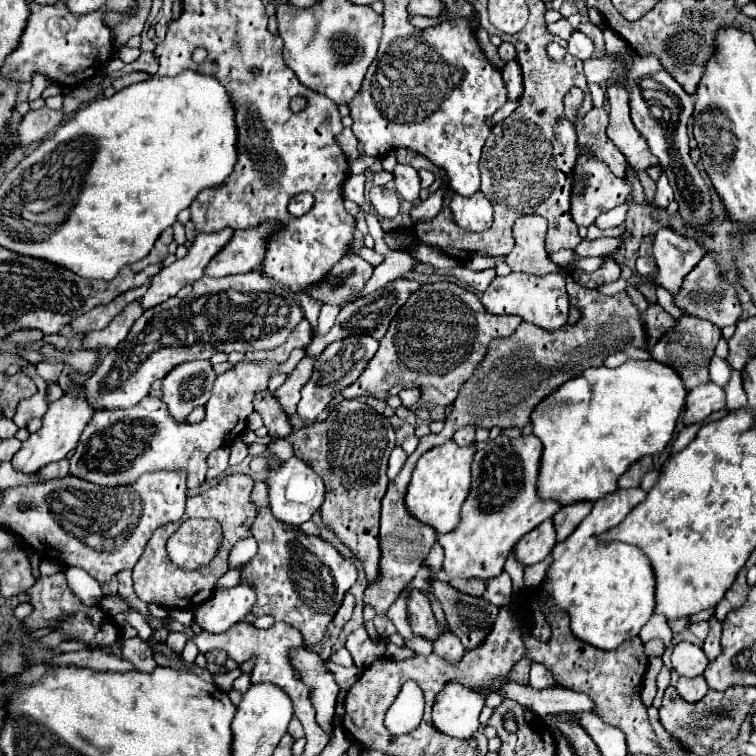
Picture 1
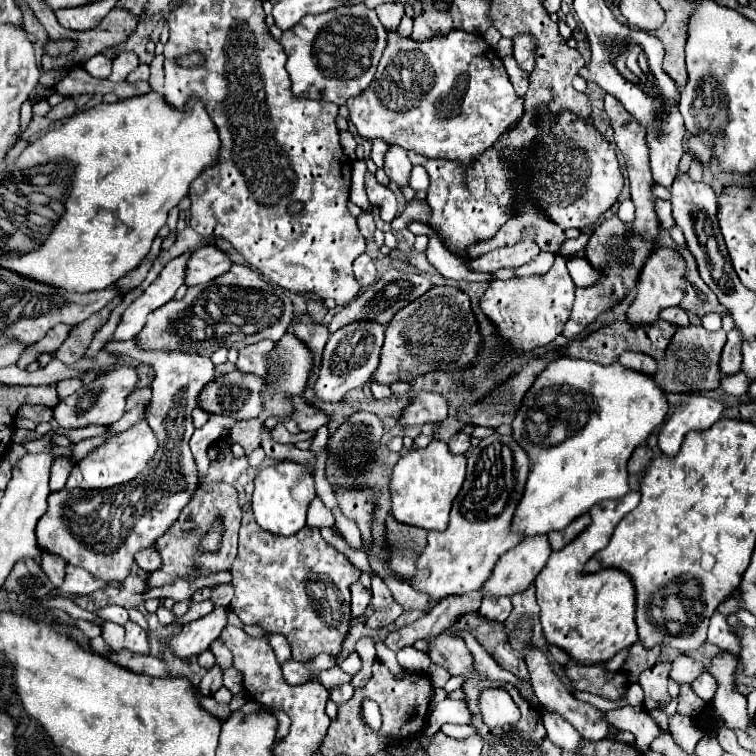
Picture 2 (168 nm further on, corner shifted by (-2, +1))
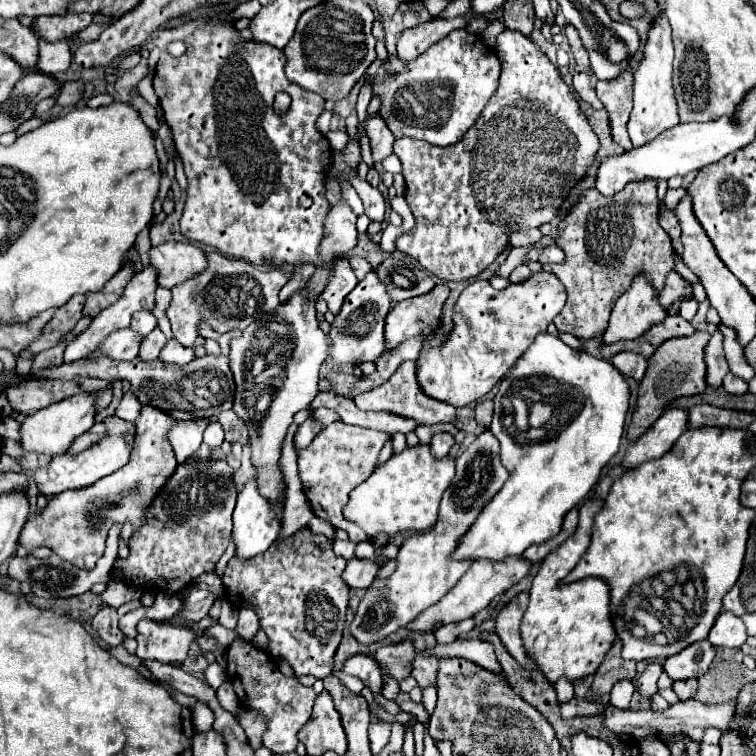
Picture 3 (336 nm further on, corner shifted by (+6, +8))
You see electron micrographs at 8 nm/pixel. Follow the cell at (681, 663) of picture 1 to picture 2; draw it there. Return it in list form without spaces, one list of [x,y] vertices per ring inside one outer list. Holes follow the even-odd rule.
[[[679,654],[675,660],[673,660],[673,668],[671,668],[671,678],[679,684],[691,684],[701,672],[705,670],[705,666],[699,662],[699,660],[693,660],[691,656],[685,656],[685,654]]]

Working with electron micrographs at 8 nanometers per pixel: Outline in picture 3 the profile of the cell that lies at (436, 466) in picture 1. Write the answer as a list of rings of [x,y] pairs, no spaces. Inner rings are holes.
[[[429,445],[407,447],[401,453],[395,453],[387,463],[379,465],[371,479],[351,491],[349,503],[343,507],[343,515],[347,521],[359,525],[369,539],[375,539],[381,533],[393,537],[401,531],[427,531],[437,521],[441,495],[449,487],[453,475],[455,459],[435,459]]]

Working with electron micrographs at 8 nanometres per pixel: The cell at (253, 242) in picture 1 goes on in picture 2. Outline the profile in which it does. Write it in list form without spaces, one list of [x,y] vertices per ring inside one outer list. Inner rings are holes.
[[[219,246],[199,248],[187,264],[185,284],[187,286],[205,284],[217,276],[223,276],[231,266],[233,266],[233,262],[231,262],[229,254],[225,250],[221,250]]]

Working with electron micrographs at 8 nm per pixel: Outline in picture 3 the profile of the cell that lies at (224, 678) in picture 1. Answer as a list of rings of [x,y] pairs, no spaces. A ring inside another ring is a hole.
[[[197,703],[193,709],[193,725],[197,733],[207,733],[213,725],[213,711],[205,703]]]

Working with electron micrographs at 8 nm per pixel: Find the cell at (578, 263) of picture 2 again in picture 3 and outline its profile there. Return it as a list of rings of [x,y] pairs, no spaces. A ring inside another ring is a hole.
[[[547,245],[547,247],[541,249],[537,261],[539,261],[541,265],[543,265],[543,263],[559,263],[559,261],[563,261],[563,251],[561,251],[557,245]]]

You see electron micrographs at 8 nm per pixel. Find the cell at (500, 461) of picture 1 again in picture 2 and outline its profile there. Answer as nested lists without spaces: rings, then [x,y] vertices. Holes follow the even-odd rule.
[[[493,434],[467,450],[467,478],[453,502],[449,526],[445,532],[429,532],[417,574],[411,578],[413,588],[433,600],[483,588],[499,556],[523,540],[523,534],[513,530],[513,516],[525,492],[529,466],[527,452],[511,436]]]

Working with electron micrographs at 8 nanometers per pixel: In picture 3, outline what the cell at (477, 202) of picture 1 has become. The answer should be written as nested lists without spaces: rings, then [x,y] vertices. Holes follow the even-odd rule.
[[[505,29],[495,43],[495,53],[501,61],[501,77],[499,77],[499,87],[493,93],[493,97],[489,99],[487,107],[483,109],[483,113],[479,115],[479,119],[475,121],[475,125],[463,135],[463,139],[455,145],[447,145],[447,147],[439,147],[439,145],[431,145],[427,141],[415,141],[415,139],[397,139],[393,143],[393,153],[401,159],[401,167],[403,167],[403,177],[405,177],[405,201],[411,207],[411,213],[415,217],[415,227],[409,233],[403,233],[395,239],[395,249],[401,253],[411,255],[413,259],[417,259],[421,263],[423,269],[427,269],[429,273],[433,273],[435,277],[443,279],[443,281],[465,281],[465,279],[473,279],[477,277],[481,271],[485,271],[499,253],[503,253],[503,249],[509,245],[509,235],[513,231],[519,229],[531,229],[531,227],[539,227],[543,223],[549,223],[555,215],[557,209],[563,203],[563,197],[567,195],[569,187],[573,187],[583,175],[585,171],[591,167],[595,153],[599,149],[599,139],[593,133],[593,129],[589,127],[585,115],[579,111],[579,103],[573,97],[573,93],[569,91],[569,87],[563,83],[559,69],[549,61],[549,57],[539,49],[539,45],[535,45],[529,37],[523,37],[519,31],[511,31]]]

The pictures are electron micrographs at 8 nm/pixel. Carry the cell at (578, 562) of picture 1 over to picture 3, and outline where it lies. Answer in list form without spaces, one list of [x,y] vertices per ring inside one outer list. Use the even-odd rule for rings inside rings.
[[[589,499],[581,505],[577,531],[545,557],[539,573],[533,577],[529,607],[521,621],[521,639],[525,653],[537,663],[543,677],[551,685],[555,685],[559,677],[575,683],[587,675],[593,675],[615,641],[615,629],[611,627],[609,615],[607,583],[603,583],[603,579],[583,579],[579,583],[559,585],[559,581],[579,563],[583,551],[589,547],[593,517],[601,503],[601,499]]]

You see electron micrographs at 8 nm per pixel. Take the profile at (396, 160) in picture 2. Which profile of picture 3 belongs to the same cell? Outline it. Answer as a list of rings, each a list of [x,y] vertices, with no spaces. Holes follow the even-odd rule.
[[[367,115],[367,119],[365,119],[365,133],[369,137],[371,153],[373,153],[373,161],[375,163],[381,163],[387,155],[393,153],[395,137],[387,129],[387,123],[383,123],[383,119],[379,115],[373,115],[373,117]]]

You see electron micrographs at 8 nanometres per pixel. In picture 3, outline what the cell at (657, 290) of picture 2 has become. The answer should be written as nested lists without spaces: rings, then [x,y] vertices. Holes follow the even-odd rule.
[[[639,277],[617,299],[617,303],[611,311],[609,327],[601,339],[603,339],[603,343],[637,339],[651,325],[663,323],[665,317],[667,317],[667,311],[661,307],[655,289],[651,287],[651,283],[647,283],[643,277]]]

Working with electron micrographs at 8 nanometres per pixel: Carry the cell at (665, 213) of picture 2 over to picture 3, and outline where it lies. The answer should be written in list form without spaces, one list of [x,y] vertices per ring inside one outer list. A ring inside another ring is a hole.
[[[665,209],[663,213],[661,213],[661,217],[659,217],[659,223],[661,223],[661,227],[669,233],[669,237],[675,241],[675,239],[679,239],[681,237],[681,227],[679,227],[679,219],[675,217],[675,213],[673,211],[669,211],[669,209]]]

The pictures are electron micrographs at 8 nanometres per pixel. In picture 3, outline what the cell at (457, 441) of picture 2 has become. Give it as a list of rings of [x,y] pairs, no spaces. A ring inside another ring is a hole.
[[[435,433],[429,447],[431,447],[431,455],[435,455],[435,459],[443,459],[449,453],[449,449],[453,447],[453,435],[451,433]]]

